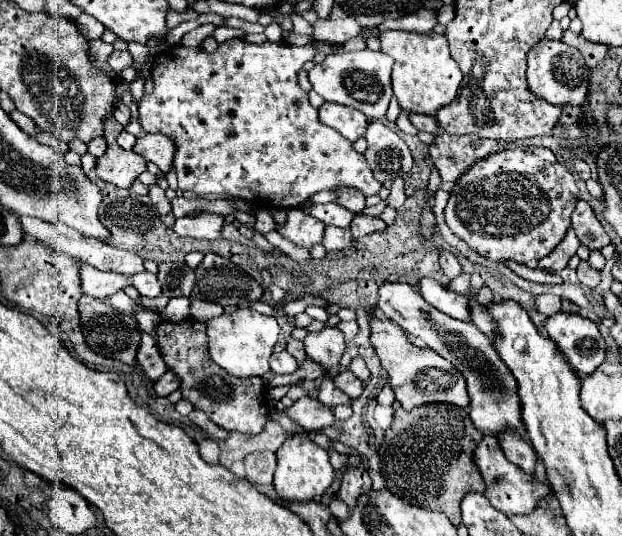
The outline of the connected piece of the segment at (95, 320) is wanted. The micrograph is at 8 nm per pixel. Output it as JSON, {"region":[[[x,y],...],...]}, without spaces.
{"region":[[[82,295],[80,297],[80,317],[82,317],[84,339],[92,351],[96,351],[104,357],[110,357],[110,359],[118,359],[128,365],[136,365],[136,351],[140,345],[142,331],[138,327],[138,321],[132,315],[114,309],[106,299],[98,301],[96,297]]]}

